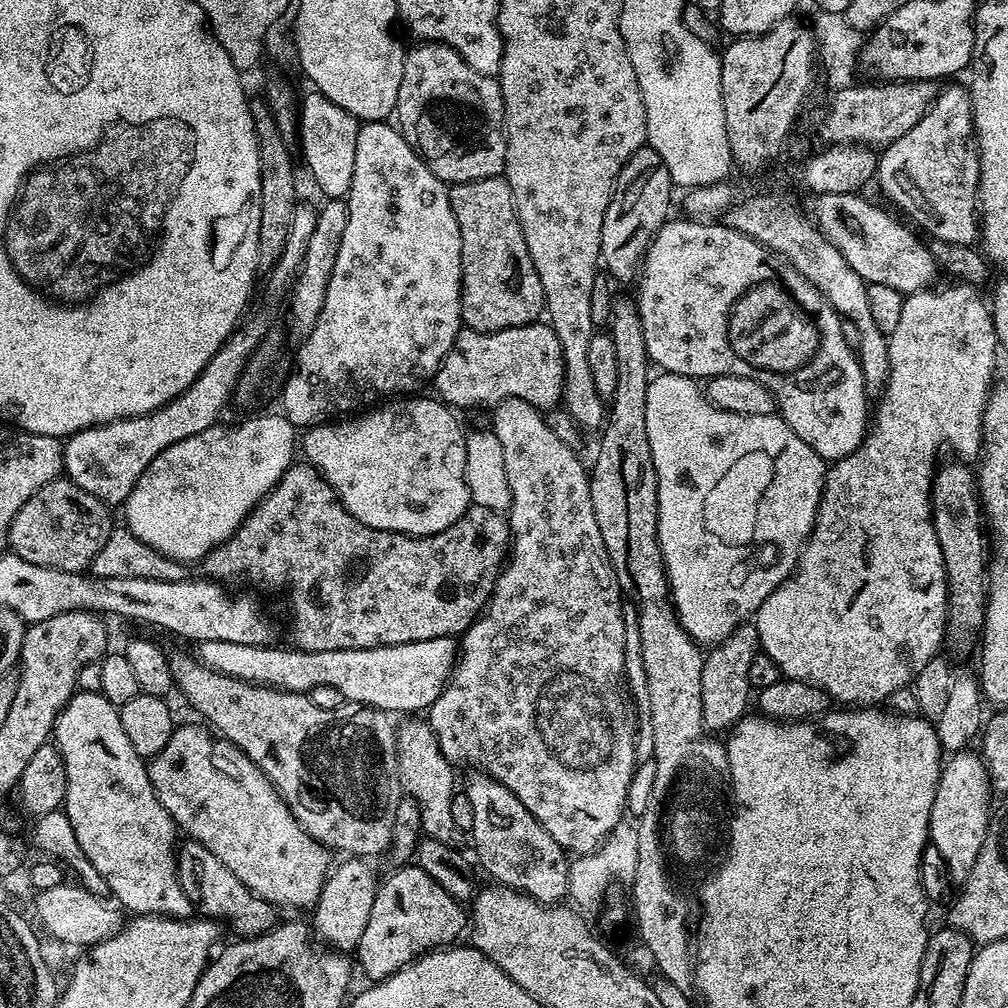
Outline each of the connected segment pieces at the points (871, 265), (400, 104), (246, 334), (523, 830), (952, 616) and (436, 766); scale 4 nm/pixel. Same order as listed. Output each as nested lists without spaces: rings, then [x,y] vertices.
[[[827,192],[815,197],[815,219],[838,254],[842,254],[842,258],[854,266],[855,272],[867,285],[894,286],[894,290],[905,294],[935,285],[938,265],[932,257],[931,247],[927,243],[923,244],[915,236],[917,233],[911,227],[906,228],[901,219],[870,204],[863,196],[854,192]]]
[[[420,42],[415,45],[417,48],[409,47],[404,58],[404,69],[402,70],[402,86],[398,86],[398,98],[396,99],[395,119],[401,134],[410,142],[412,149],[419,154],[430,166],[432,173],[445,184],[451,186],[462,182],[474,182],[482,178],[494,178],[504,175],[504,163],[506,162],[506,138],[504,137],[504,103],[502,102],[502,90],[497,77],[478,74],[474,66],[467,62],[451,48],[445,44],[434,44],[431,42]]]
[[[304,199],[296,203],[294,219],[290,222],[290,235],[286,238],[286,247],[282,250],[282,258],[278,258],[278,262],[273,268],[267,269],[265,276],[268,277],[265,278],[264,285],[262,285],[262,280],[240,323],[236,325],[228,340],[217,349],[214,358],[210,358],[210,362],[201,370],[200,377],[185,392],[180,396],[175,396],[171,402],[163,404],[156,411],[146,413],[145,416],[128,416],[125,420],[112,420],[108,424],[96,424],[93,428],[76,432],[63,441],[63,471],[66,473],[67,479],[73,480],[82,490],[94,494],[109,506],[123,505],[124,501],[128,499],[130,490],[134,490],[138,478],[142,478],[146,466],[150,466],[150,462],[154,462],[154,458],[158,458],[158,454],[162,454],[162,450],[174,446],[174,442],[182,442],[182,438],[202,434],[202,430],[213,428],[218,423],[221,419],[220,415],[224,412],[224,407],[228,404],[228,399],[232,396],[232,391],[235,390],[236,384],[238,388],[242,377],[245,375],[249,360],[255,357],[257,350],[265,343],[264,339],[267,338],[268,331],[271,330],[272,323],[276,320],[276,315],[279,312],[281,315],[282,309],[289,299],[290,289],[293,287],[294,281],[300,273],[302,262],[306,258],[306,246],[310,246],[310,237],[314,235],[314,226],[318,226],[319,214],[319,207],[315,203],[312,205],[310,201]]]
[[[479,770],[471,773],[468,785],[463,785],[462,791],[470,798],[470,806],[474,809],[474,826],[470,830],[470,844],[476,847],[475,859],[480,859],[479,867],[489,872],[495,883],[512,888],[515,892],[526,893],[527,896],[542,904],[556,904],[562,896],[568,894],[568,866],[570,863],[569,853],[564,851],[550,834],[514,798],[502,782],[498,782],[487,772]]]
[[[941,463],[932,478],[932,521],[938,534],[938,546],[942,546],[942,562],[948,579],[946,644],[956,652],[964,652],[972,644],[972,635],[981,631],[984,622],[986,532],[982,527],[982,509],[973,469],[968,469],[971,467],[967,463],[956,463],[960,464]]]
[[[408,718],[404,725],[396,728],[396,753],[400,763],[400,782],[403,791],[416,801],[420,811],[420,827],[423,835],[430,840],[446,842],[446,846],[460,848],[465,843],[465,833],[454,826],[450,802],[458,784],[452,777],[454,766],[442,754],[442,746],[428,725],[427,719]]]

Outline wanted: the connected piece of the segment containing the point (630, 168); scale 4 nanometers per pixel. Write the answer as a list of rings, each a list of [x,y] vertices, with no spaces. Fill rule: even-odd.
[[[650,146],[637,150],[622,166],[616,179],[616,189],[612,191],[610,206],[606,206],[606,218],[602,218],[602,242],[600,243],[600,259],[603,267],[608,267],[607,275],[620,284],[628,284],[640,275],[640,265],[652,239],[658,234],[660,227],[670,218],[668,212],[672,208],[672,191],[674,185],[670,178],[670,170],[666,170],[666,162]]]

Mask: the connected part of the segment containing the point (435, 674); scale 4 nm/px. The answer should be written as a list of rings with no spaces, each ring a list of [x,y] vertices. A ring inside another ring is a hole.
[[[453,637],[430,638],[422,642],[395,644],[358,650],[320,650],[303,652],[297,647],[272,648],[267,644],[243,644],[221,640],[195,641],[195,659],[215,672],[251,684],[264,684],[284,692],[310,694],[314,686],[334,686],[345,701],[379,708],[382,712],[420,714],[433,704],[452,677],[458,644]]]

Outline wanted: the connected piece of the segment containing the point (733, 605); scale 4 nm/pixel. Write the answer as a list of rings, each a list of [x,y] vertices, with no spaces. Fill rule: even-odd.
[[[661,371],[653,375],[646,390],[646,438],[650,438],[650,454],[654,458],[656,485],[658,486],[658,542],[664,559],[664,569],[668,579],[668,591],[672,607],[680,624],[701,646],[721,644],[740,624],[751,621],[762,602],[780,583],[791,574],[800,561],[800,551],[816,521],[816,511],[820,505],[820,495],[824,489],[826,462],[814,449],[806,446],[794,430],[778,414],[771,416],[743,416],[722,410],[708,400],[705,389],[700,388],[691,376],[679,376],[673,372]]]

